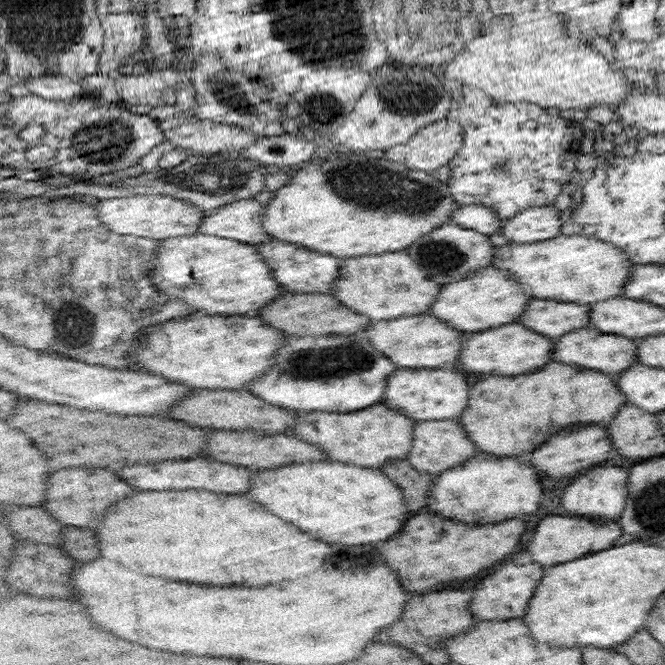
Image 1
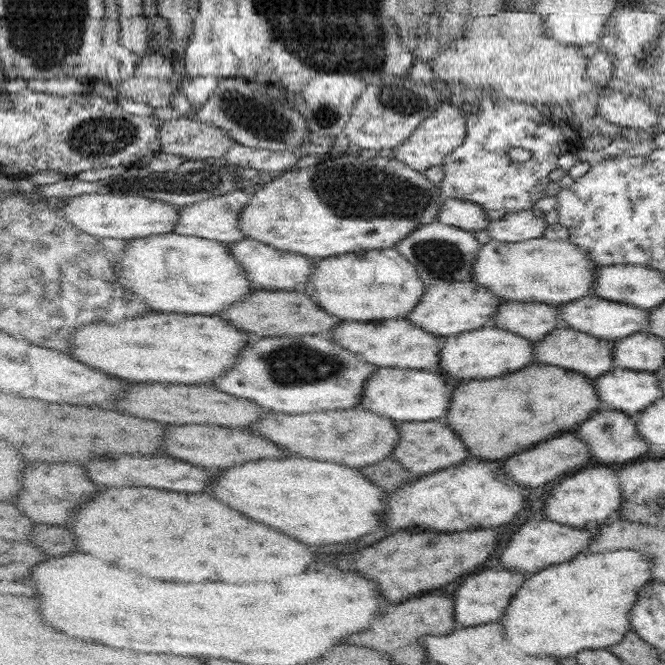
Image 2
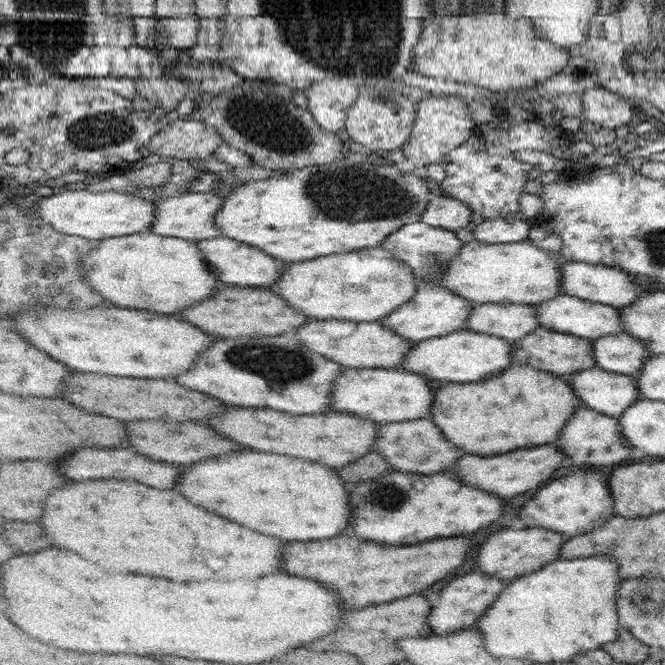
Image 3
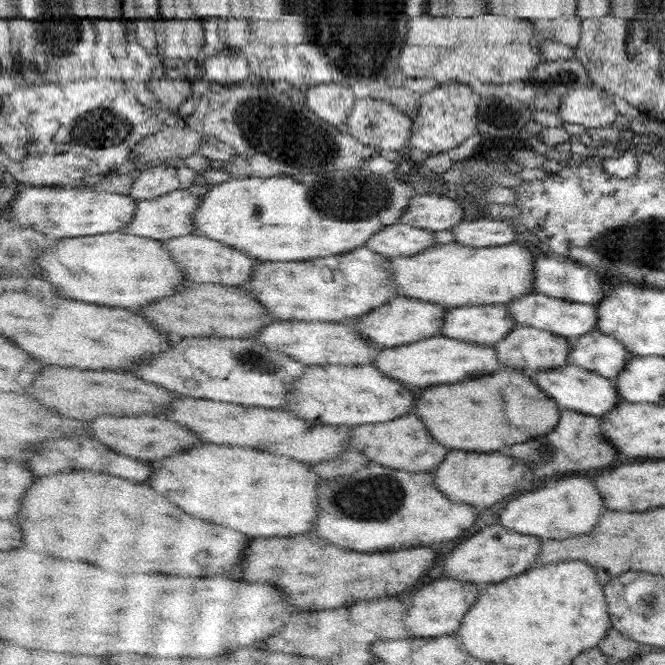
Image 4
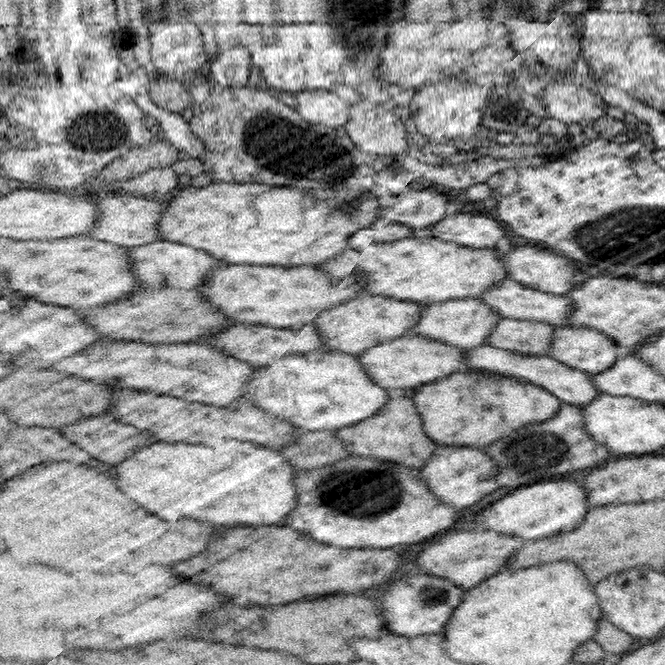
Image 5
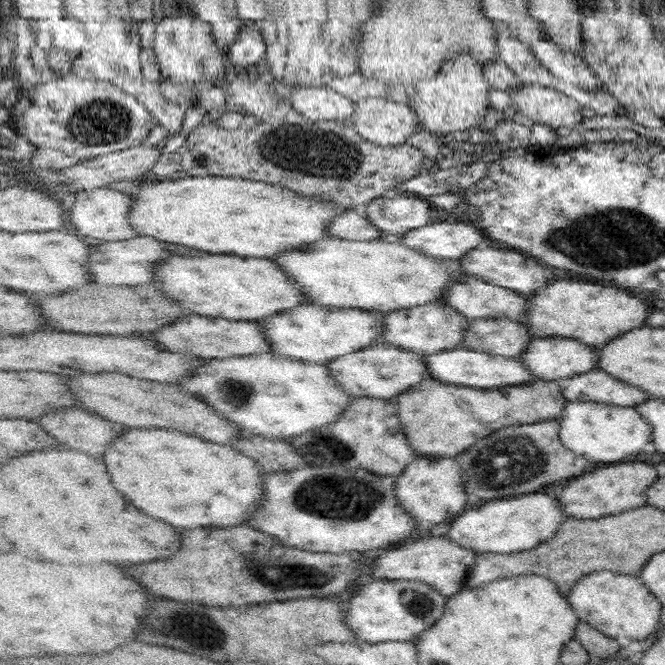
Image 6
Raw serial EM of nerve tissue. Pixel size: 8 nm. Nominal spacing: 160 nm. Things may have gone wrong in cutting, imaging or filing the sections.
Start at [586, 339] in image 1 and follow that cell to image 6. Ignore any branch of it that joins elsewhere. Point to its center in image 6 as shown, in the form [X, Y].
[502, 337]

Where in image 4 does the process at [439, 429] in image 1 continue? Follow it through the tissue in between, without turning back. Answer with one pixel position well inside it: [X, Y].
[406, 444]

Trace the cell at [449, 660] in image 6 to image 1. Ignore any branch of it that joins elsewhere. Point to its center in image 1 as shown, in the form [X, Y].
[602, 600]

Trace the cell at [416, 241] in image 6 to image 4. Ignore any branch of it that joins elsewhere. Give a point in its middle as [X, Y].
[480, 233]

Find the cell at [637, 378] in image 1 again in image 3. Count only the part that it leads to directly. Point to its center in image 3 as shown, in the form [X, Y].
[609, 392]

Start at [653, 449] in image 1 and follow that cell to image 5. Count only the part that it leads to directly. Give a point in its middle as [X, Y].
[530, 455]

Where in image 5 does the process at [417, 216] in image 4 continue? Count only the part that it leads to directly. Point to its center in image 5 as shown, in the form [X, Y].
[418, 209]

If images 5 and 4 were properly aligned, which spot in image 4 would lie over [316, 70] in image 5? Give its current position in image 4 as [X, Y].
[320, 64]

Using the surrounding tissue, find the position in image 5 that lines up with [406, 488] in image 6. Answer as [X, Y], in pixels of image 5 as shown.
[410, 482]

